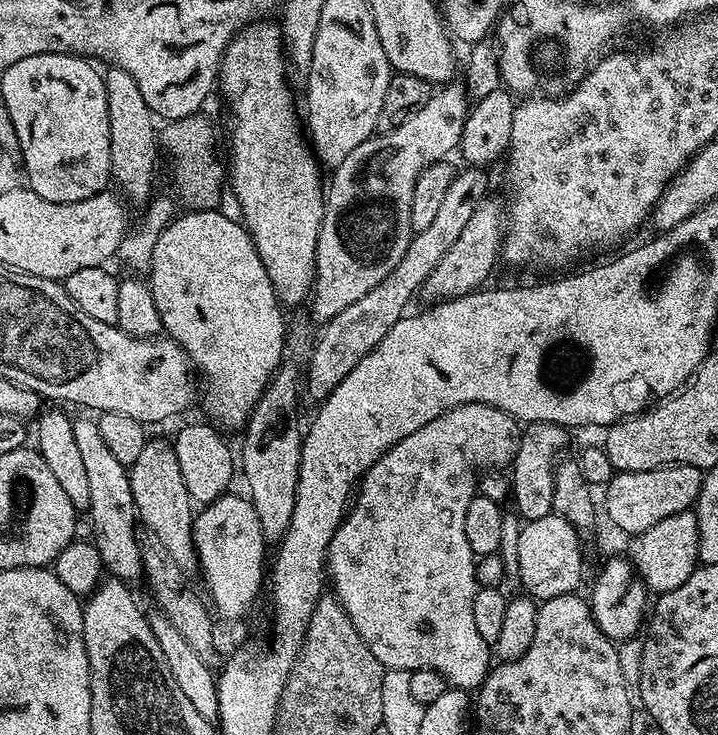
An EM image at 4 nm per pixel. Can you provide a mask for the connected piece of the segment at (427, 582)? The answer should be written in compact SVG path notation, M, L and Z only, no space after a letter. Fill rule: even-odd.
M463 404L457 408L451 408L448 412L443 412L438 418L434 418L434 422L426 422L422 430L414 430L414 434L402 438L402 442L386 450L386 454L382 454L382 458L378 458L378 462L374 462L374 466L370 466L370 470L364 473L358 485L358 491L355 493L354 503L328 547L326 576L330 581L330 588L336 601L344 607L350 622L354 622L358 634L362 634L362 642L366 642L370 654L374 654L374 658L378 658L378 662L383 664L385 669L409 673L418 668L429 668L442 674L451 687L465 690L479 689L481 682L487 678L488 669L494 664L494 652L490 645L482 640L481 635L478 634L477 623L474 622L474 600L478 589L477 557L472 555L470 542L466 542L466 509L470 507L470 502L478 494L476 468L500 470L503 469L503 464L504 467L511 465L516 456L517 441L520 439L521 431L521 425L516 417L494 406Z

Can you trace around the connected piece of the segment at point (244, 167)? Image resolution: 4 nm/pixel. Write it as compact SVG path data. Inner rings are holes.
M264 18L240 29L228 44L220 63L218 92L228 99L228 108L232 111L232 153L226 161L226 176L229 181L232 179L232 192L240 203L239 215L256 244L266 274L270 274L277 300L284 306L303 305L311 296L312 283L316 280L316 247L324 217L326 184L320 181L322 168L316 154L302 135L302 120L296 117L292 88L284 81L290 68L286 63L281 25L270 21Z

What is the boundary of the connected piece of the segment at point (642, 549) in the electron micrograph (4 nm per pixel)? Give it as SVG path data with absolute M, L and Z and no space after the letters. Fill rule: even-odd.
M695 511L679 512L670 518L662 518L662 522L650 526L650 530L635 533L631 540L632 545L629 546L627 555L649 593L678 590L678 586L682 586L682 582L686 582L686 578L690 578L690 574L694 574L700 564L698 518Z

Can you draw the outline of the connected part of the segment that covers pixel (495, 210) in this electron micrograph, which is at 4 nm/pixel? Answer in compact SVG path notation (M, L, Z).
M485 198L480 201L480 204L474 210L474 214L470 214L470 222L466 222L461 236L458 237L458 242L454 242L454 246L450 246L450 250L446 250L446 258L442 258L442 262L438 262L438 266L434 266L430 278L426 278L422 289L422 296L425 296L428 302L454 300L457 296L465 296L468 292L477 291L485 283L483 280L491 274L496 260L498 264L498 257L502 252L504 233L506 231L506 208L501 201L499 204L498 201L492 199Z

